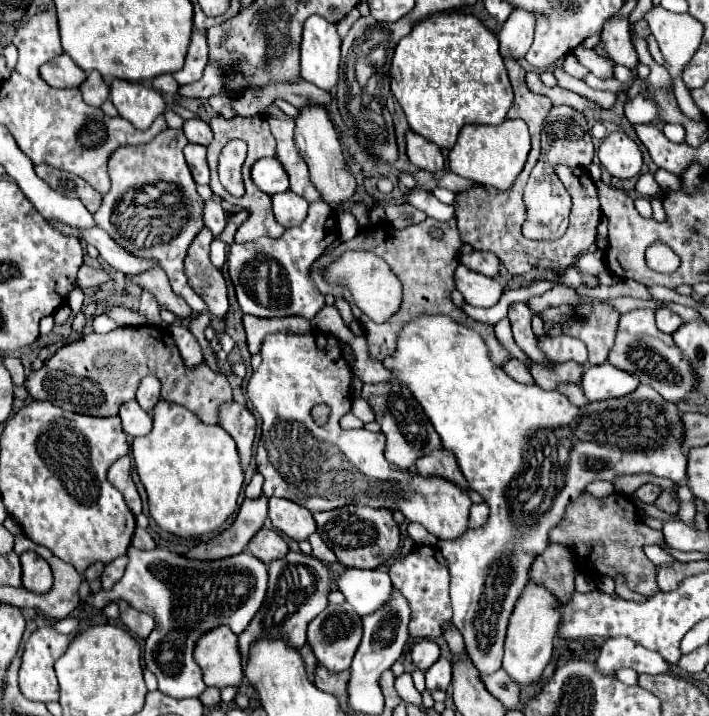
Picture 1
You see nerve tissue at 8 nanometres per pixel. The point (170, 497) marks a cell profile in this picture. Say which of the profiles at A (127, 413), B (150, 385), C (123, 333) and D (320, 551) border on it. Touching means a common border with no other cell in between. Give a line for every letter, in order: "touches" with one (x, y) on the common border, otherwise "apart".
A: touches (148, 432)
B: touches (155, 404)
C: touches (189, 410)
D: apart

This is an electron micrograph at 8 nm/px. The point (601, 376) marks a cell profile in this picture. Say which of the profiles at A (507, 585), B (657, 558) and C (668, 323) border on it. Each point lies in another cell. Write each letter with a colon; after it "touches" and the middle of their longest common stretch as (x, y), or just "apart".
A: touches (615, 398)
B: apart
C: apart

